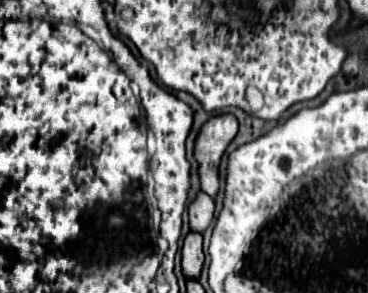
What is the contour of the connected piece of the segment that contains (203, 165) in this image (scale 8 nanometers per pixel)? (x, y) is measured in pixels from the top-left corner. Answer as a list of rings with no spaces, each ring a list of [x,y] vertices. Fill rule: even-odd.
[[[218,114],[210,118],[198,132],[194,142],[194,158],[198,160],[198,176],[202,192],[212,198],[218,192],[218,164],[238,132],[238,120],[232,114]]]

